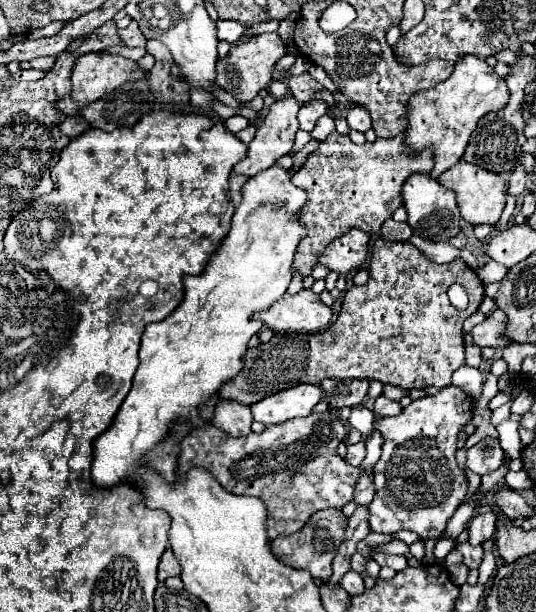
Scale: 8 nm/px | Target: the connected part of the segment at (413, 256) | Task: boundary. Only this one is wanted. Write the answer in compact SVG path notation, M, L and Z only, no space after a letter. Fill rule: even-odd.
M378 238L372 246L370 258L370 280L366 286L352 286L342 302L342 310L338 320L316 334L274 334L270 342L260 344L258 348L250 348L244 354L244 368L240 374L218 390L218 396L224 400L236 400L240 404L252 406L262 398L276 394L280 390L292 388L296 384L320 384L324 378L364 378L378 380L382 384L400 386L404 390L412 388L444 388L450 386L454 370L464 366L464 332L462 322L474 314L484 298L484 284L476 276L472 268L468 268L462 260L454 260L450 264L434 264L430 262L418 248L410 242L390 242ZM452 284L460 284L466 288L470 296L470 304L466 310L458 312L448 300L448 288Z

